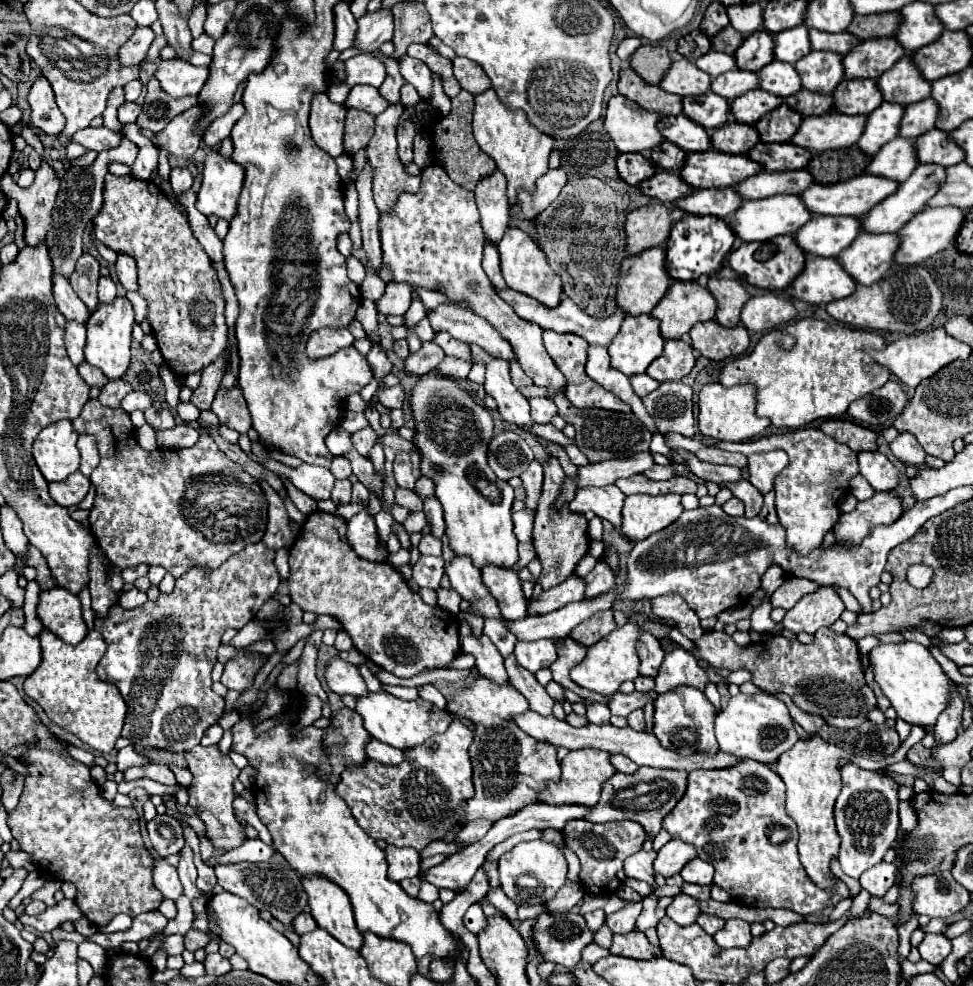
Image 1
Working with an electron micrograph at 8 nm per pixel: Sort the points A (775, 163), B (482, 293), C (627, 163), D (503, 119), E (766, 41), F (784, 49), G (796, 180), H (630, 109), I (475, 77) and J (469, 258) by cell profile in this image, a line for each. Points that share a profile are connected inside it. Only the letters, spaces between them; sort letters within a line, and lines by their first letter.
A
B J
C
D
E
F
G
H
I

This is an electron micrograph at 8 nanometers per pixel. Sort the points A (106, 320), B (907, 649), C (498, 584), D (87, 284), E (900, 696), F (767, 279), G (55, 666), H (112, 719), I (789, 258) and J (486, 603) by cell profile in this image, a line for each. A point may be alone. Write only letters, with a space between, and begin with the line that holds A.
A
B E
C
D
F I
G H
J

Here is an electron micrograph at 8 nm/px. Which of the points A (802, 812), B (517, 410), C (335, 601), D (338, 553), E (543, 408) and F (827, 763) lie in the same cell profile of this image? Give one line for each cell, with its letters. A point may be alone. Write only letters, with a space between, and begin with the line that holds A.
A F
B
C D
E

